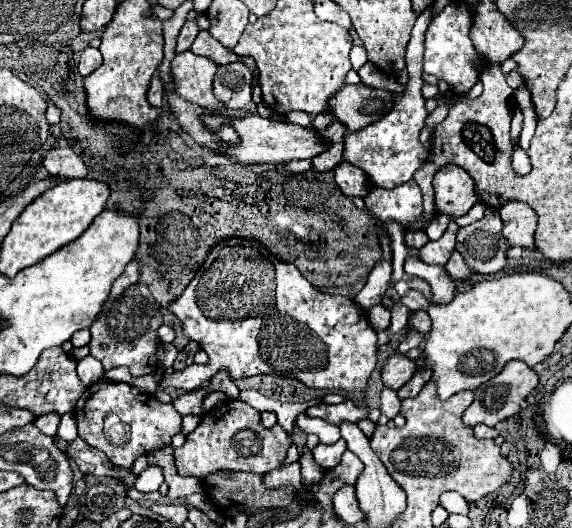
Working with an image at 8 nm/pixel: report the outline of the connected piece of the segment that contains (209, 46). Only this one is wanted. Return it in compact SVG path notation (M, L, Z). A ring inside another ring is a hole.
M201 30L201 32L197 34L195 44L191 46L191 52L197 54L197 56L201 54L201 56L205 56L205 58L213 58L215 64L219 64L219 66L239 60L231 50L227 50L221 42L217 42L207 30Z

